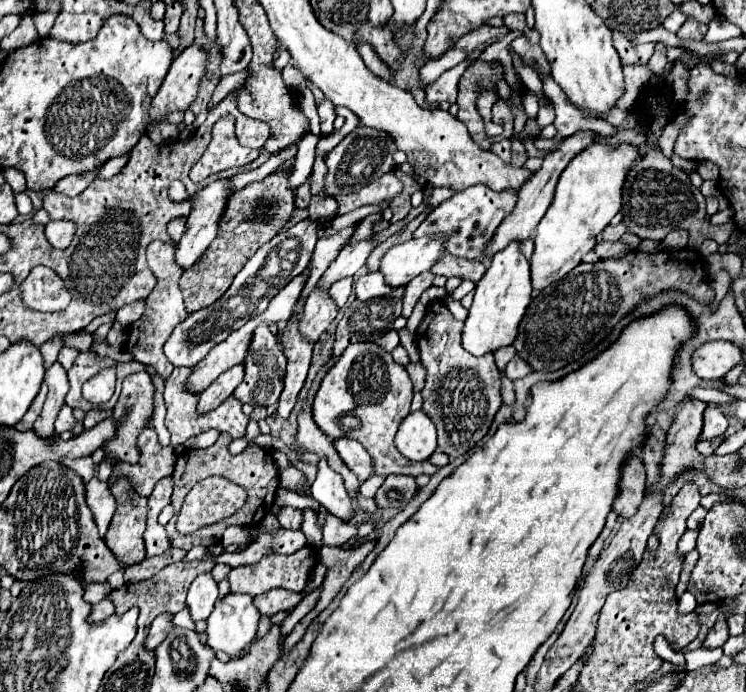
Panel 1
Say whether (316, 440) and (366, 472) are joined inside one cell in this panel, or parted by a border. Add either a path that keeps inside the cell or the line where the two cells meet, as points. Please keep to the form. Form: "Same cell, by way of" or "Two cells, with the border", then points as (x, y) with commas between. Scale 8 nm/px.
Two cells, with the border (333, 442), (345, 466), (355, 474), (362, 484)

